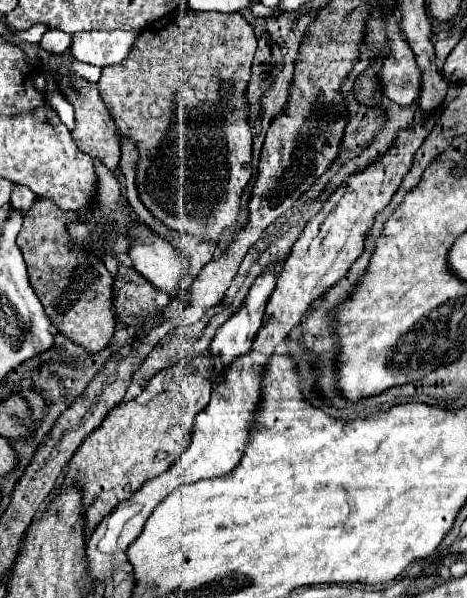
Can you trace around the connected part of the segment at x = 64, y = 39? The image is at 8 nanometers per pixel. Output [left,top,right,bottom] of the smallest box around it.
[41,28,73,54]

